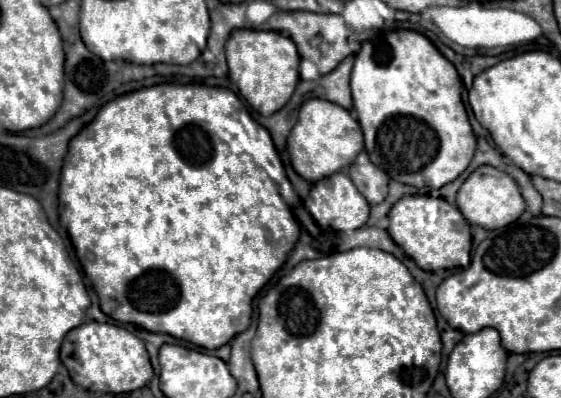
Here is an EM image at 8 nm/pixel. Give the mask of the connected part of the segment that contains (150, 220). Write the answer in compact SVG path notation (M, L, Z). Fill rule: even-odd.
M162 83L162 85L138 89L106 103L98 111L94 121L88 123L76 137L70 139L68 153L66 153L64 165L62 165L60 191L58 191L60 223L68 229L68 235L72 239L76 255L84 267L84 273L92 281L94 291L100 297L102 311L116 321L134 323L134 325L138 325L146 331L154 331L154 333L168 333L176 339L190 341L193 345L204 347L204 349L222 347L234 335L242 333L249 327L253 313L253 300L268 283L268 279L271 279L274 273L283 266L290 251L295 247L301 227L285 201L296 211L298 221L306 231L314 233L314 229L318 229L314 219L302 217L308 213L304 211L300 197L296 195L296 191L292 189L292 185L288 181L270 133L251 117L246 107L240 103L240 99L234 93L230 93L226 89L218 89L218 87L174 85L174 83Z

